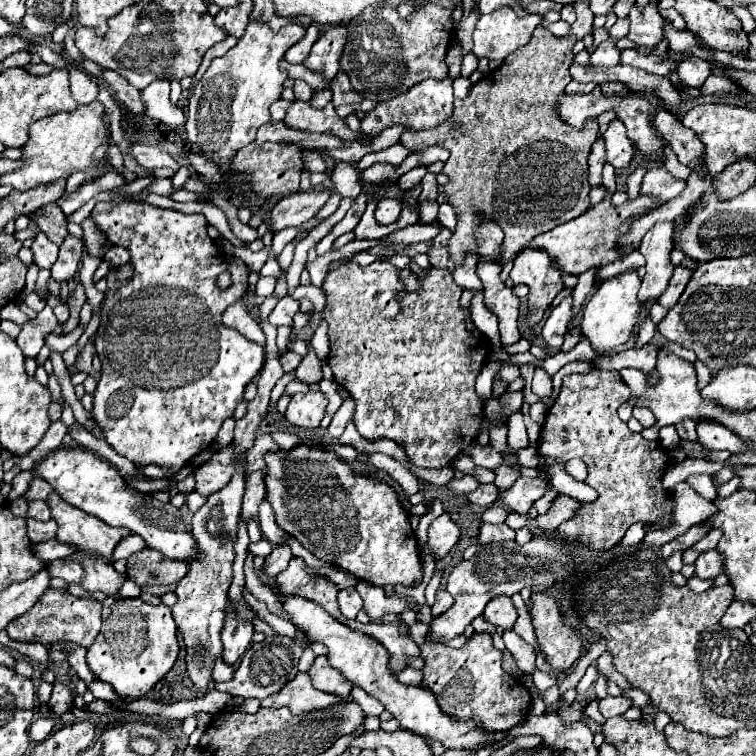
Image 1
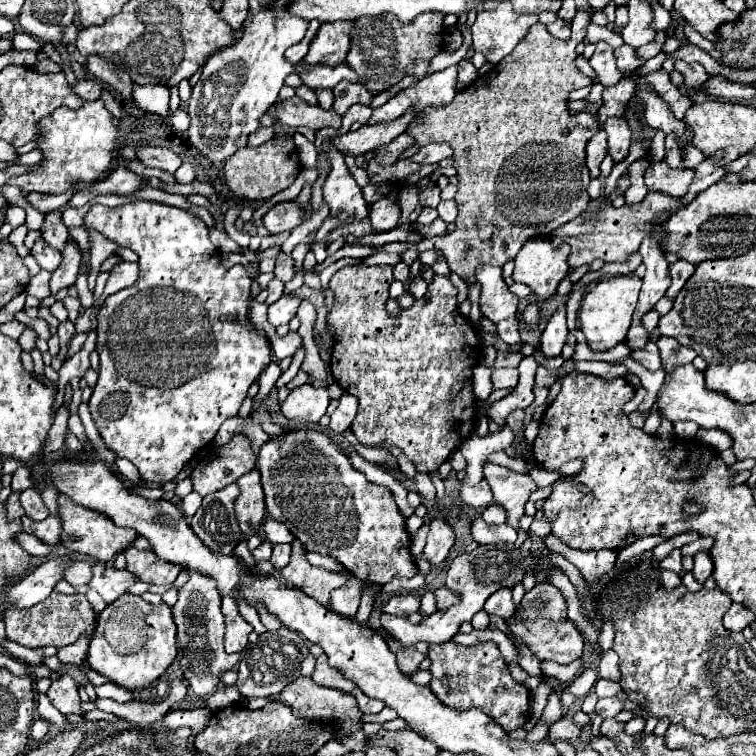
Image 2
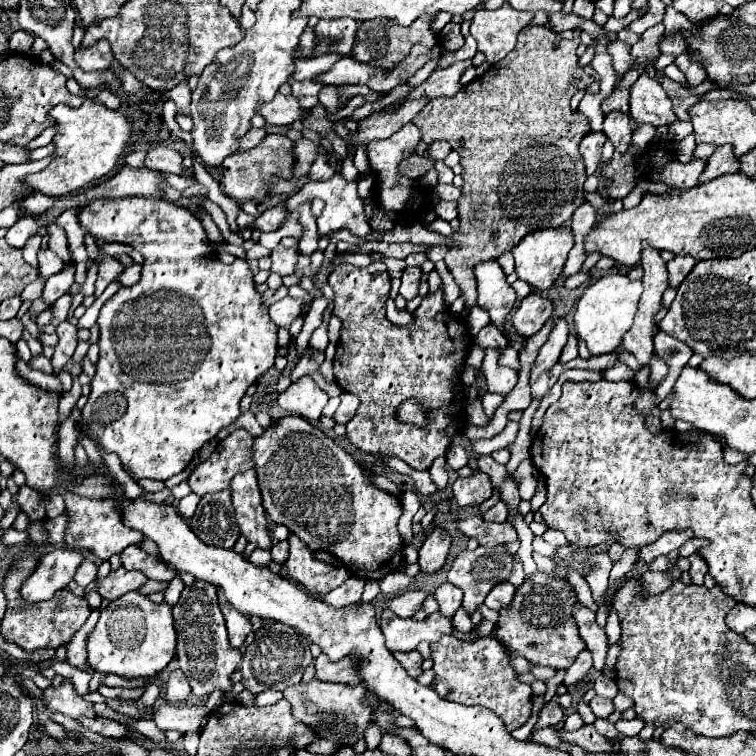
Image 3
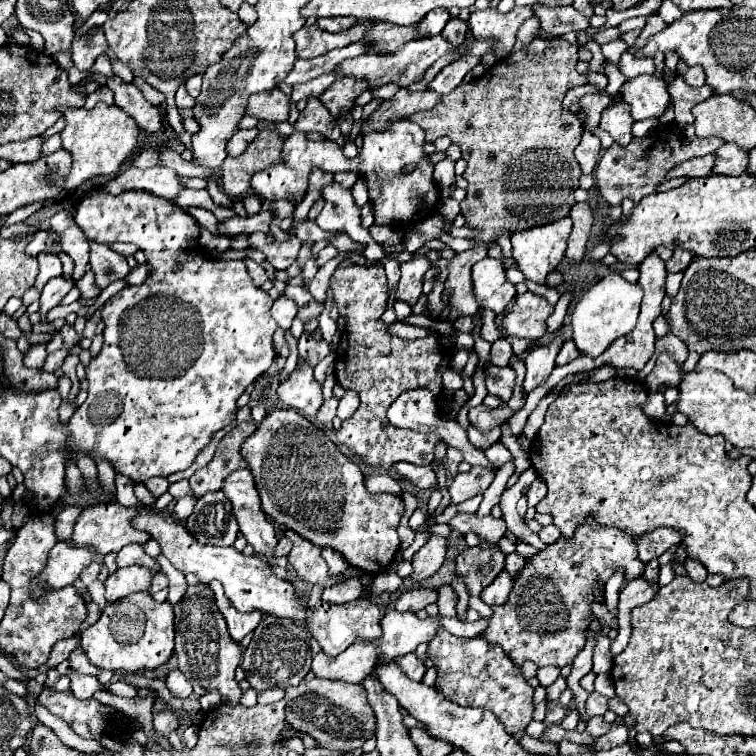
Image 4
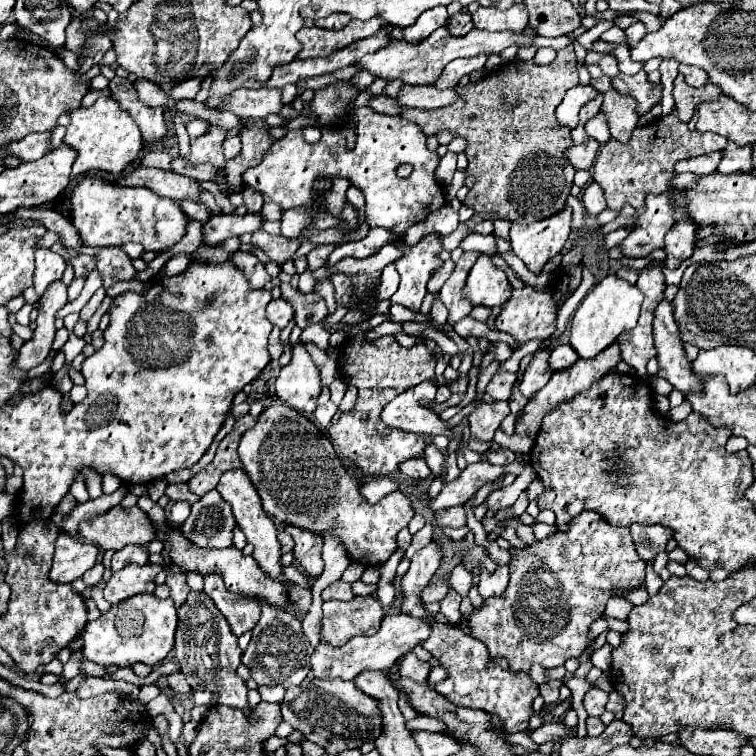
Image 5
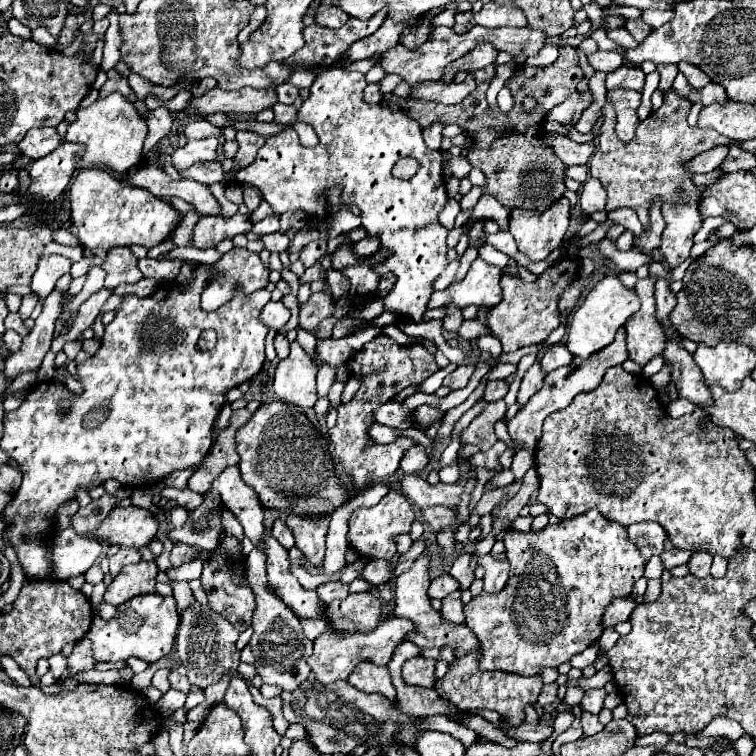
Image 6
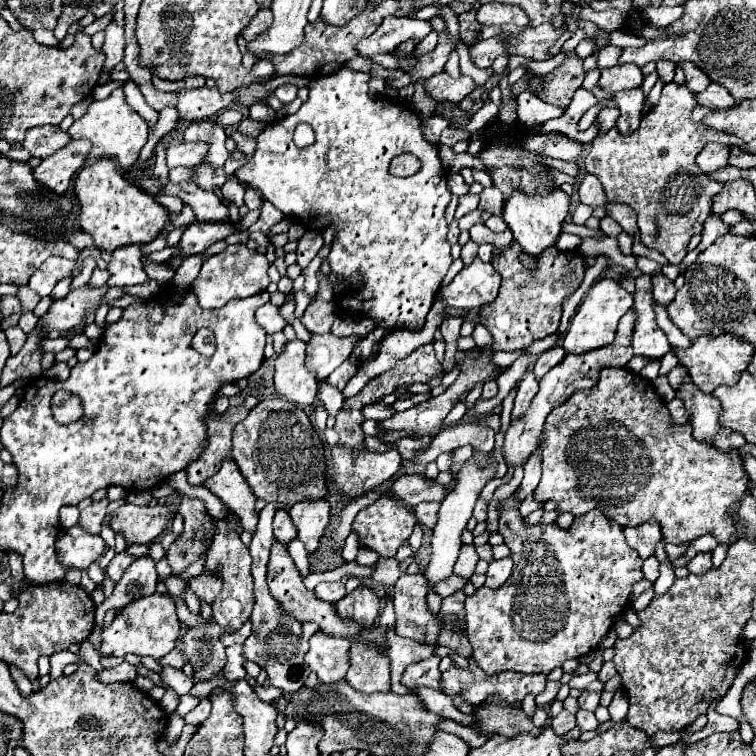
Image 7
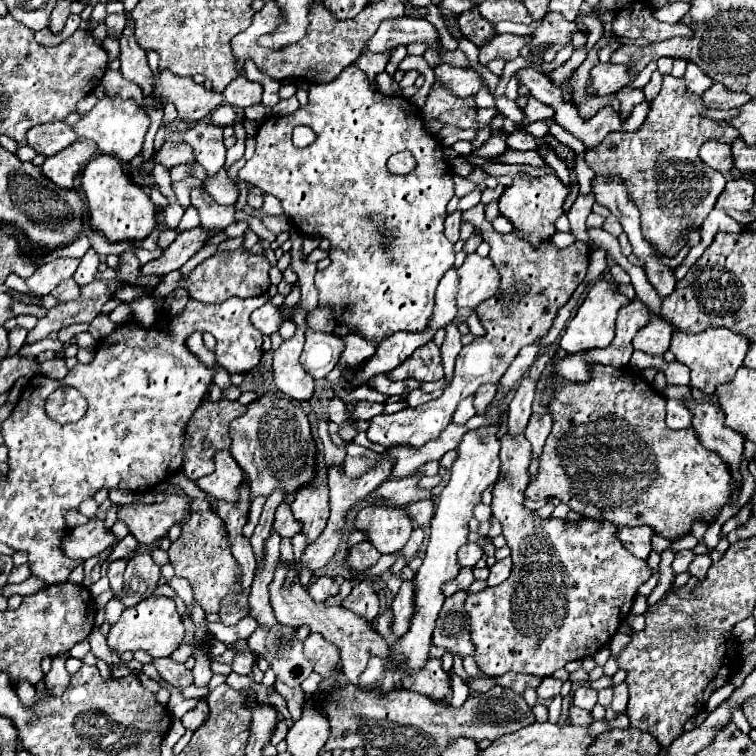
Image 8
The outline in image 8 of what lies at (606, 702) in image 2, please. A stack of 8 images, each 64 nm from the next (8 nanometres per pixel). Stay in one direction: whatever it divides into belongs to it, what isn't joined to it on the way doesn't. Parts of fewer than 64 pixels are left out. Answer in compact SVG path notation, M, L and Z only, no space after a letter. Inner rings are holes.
M578 688L574 692L574 706L578 706L578 708L592 710L596 702L598 702L598 696L596 696L596 690L592 690L592 688Z

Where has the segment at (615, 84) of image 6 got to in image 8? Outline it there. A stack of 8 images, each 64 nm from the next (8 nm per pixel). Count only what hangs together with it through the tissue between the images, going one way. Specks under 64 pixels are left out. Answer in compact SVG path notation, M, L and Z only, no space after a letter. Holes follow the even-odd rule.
M598 62L592 70L590 70L590 80L592 80L592 88L596 92L596 96L606 96L612 92L618 92L620 88L624 88L630 82L632 74L624 68L624 66L616 66L616 64L602 64Z

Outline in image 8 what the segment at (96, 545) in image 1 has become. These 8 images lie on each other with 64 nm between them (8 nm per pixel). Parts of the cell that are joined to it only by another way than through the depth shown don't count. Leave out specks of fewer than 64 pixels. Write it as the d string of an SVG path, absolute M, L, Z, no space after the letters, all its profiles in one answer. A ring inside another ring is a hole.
M168 494L164 502L124 504L118 510L118 518L142 546L150 546L164 538L170 526L182 524L190 516L190 502L188 496Z

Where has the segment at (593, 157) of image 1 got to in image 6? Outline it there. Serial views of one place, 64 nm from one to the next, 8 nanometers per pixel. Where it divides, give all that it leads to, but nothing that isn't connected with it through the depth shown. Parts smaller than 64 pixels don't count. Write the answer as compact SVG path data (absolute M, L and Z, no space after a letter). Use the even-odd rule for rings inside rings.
M546 132L544 140L550 142L550 148L554 148L554 154L564 162L564 164L586 164L588 158L592 156L594 144L578 144L570 140L566 134L556 134L556 132Z

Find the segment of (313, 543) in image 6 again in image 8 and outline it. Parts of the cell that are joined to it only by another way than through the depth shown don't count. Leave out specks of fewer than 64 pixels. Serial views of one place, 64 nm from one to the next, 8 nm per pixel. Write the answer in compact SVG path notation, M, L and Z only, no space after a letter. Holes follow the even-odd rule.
M314 482L314 484L306 484L306 488L300 488L290 508L292 508L294 518L304 524L302 530L306 532L308 542L316 540L320 532L324 530L328 514L330 514L326 482Z

